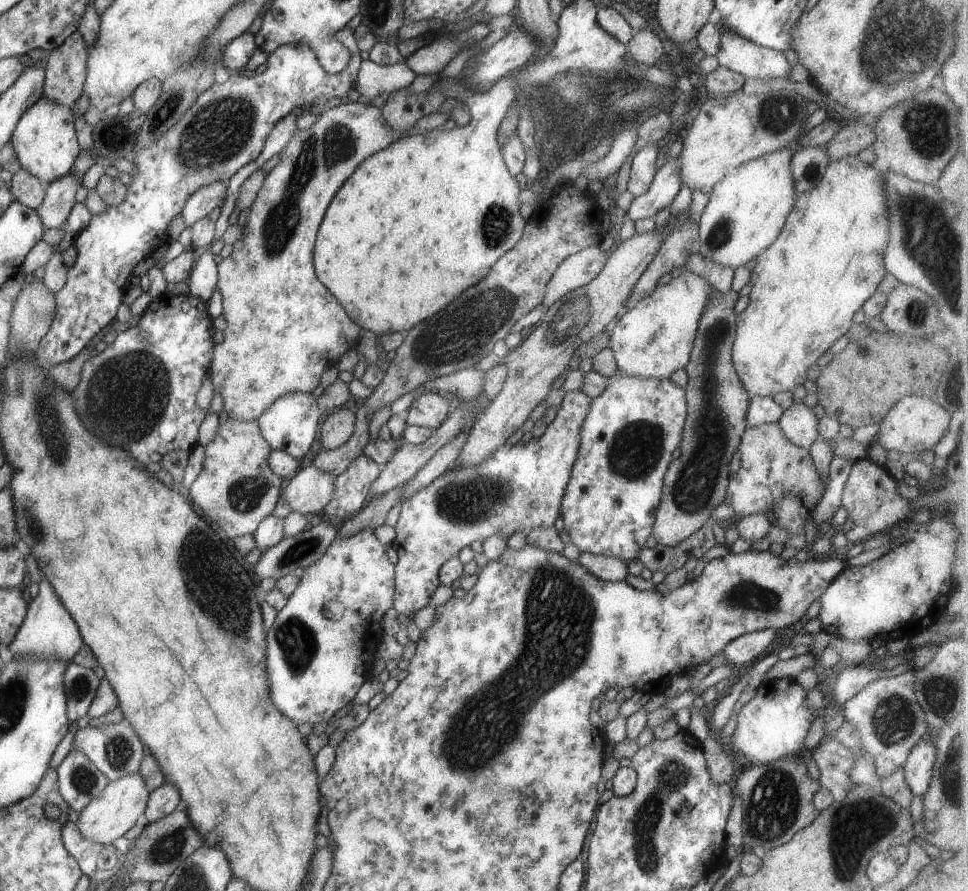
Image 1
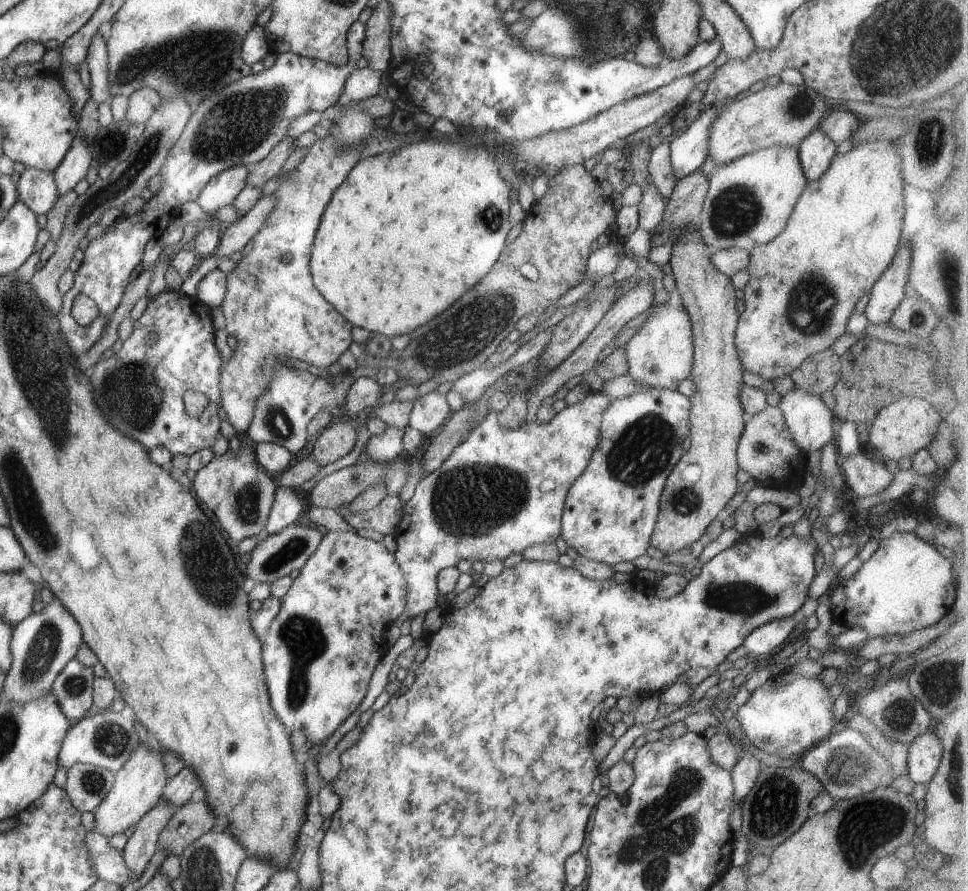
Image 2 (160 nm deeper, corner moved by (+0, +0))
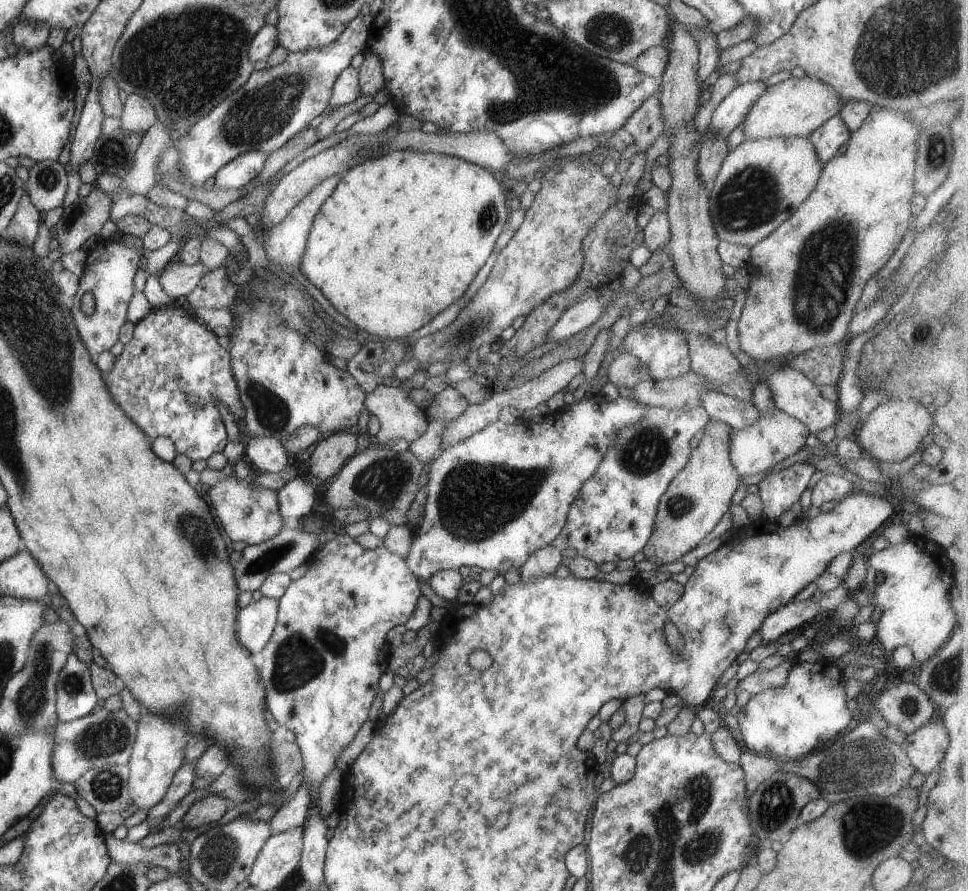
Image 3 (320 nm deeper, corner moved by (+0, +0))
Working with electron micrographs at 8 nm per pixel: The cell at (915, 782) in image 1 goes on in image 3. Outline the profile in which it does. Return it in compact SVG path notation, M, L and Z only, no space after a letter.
M937 715L933 721L907 736L904 751L915 772L927 776L940 766L949 744L948 732Z

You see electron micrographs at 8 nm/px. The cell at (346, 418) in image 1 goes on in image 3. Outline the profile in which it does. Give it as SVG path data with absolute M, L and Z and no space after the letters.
M350 431L332 432L331 435L316 444L310 457L310 475L320 482L334 477L342 466L360 450L356 434Z

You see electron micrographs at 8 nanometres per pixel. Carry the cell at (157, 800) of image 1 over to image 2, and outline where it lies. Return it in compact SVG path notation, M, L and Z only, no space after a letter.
M186 765L177 776L170 778L162 799L174 808L180 809L184 804L199 796L200 790L200 778L192 767Z

